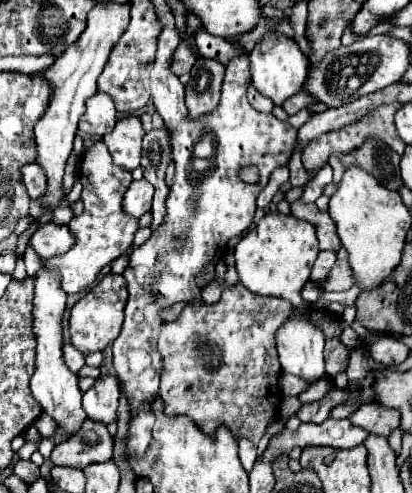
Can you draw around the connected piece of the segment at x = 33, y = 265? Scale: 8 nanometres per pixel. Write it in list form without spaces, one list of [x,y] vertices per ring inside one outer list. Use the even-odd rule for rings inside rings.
[[[30,244],[26,246],[26,254],[24,254],[24,262],[26,262],[26,270],[28,270],[28,276],[34,276],[42,264],[42,260],[36,254],[34,254],[34,248],[30,248]]]

